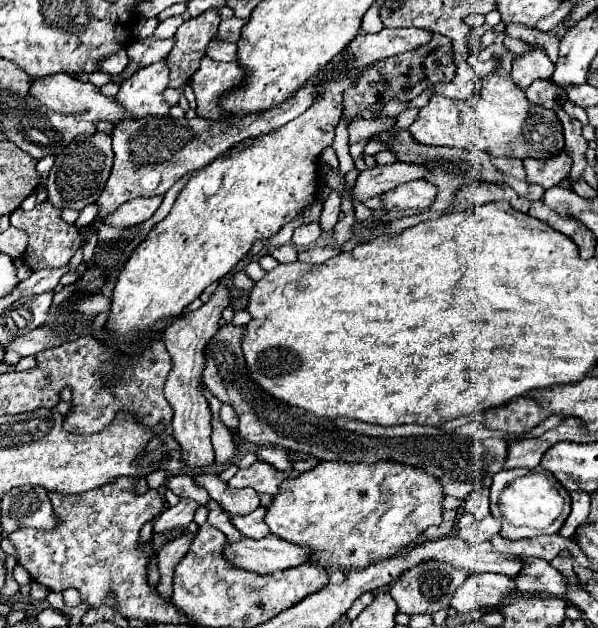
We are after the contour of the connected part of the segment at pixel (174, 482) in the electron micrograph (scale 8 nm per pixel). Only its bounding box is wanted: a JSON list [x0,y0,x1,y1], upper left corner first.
[167,474,209,506]

